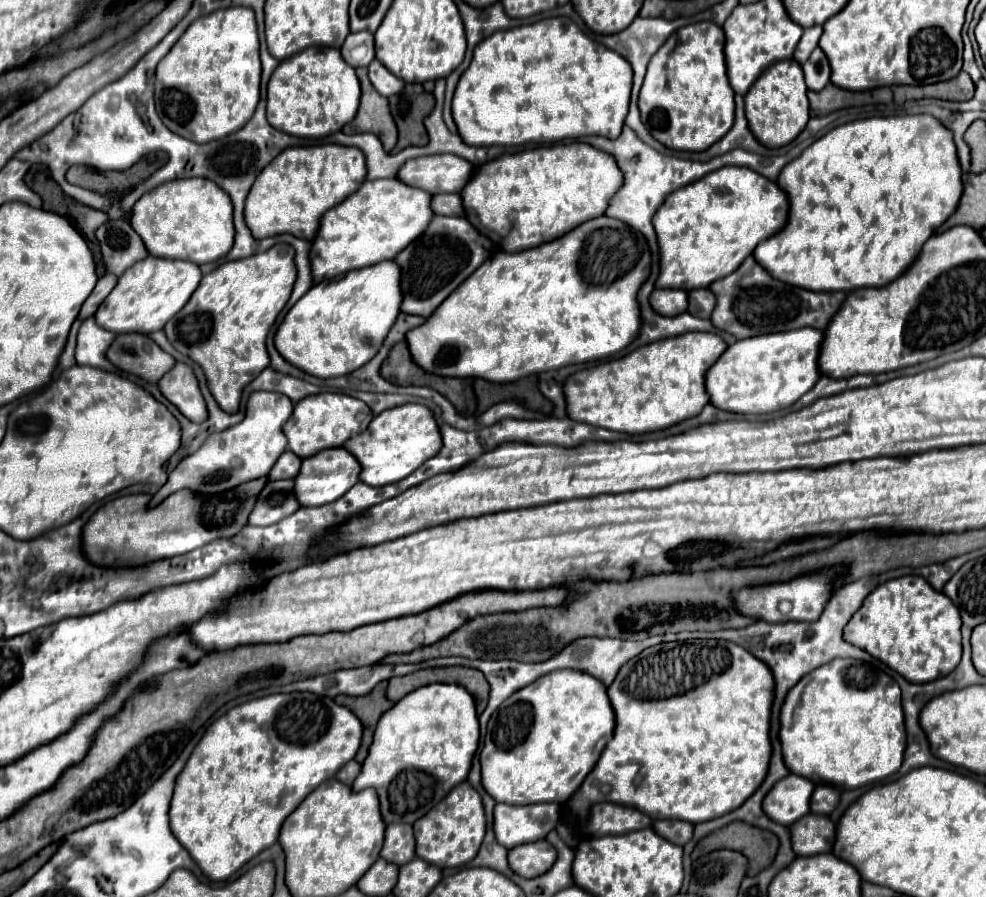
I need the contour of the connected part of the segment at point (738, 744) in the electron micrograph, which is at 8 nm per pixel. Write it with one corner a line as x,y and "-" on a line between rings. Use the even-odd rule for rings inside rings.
692,639
692,641
660,643
660,645
644,649
642,653
628,659
620,667
616,679
608,687
608,697
610,697
610,703
612,703
612,709
616,715
614,737
604,747
598,763
588,773
582,787
568,801
570,815
578,821
584,821
592,803
610,801
610,803
634,807
634,809
646,813
650,819
682,819
688,823
702,823
702,821
722,817
722,815
730,813
732,809
740,807
760,787
762,779
766,777
766,763
770,763
772,747
770,747
770,739
768,739
768,719
770,719
770,705
772,705
770,703
772,689
774,689
774,679
770,679
770,669
766,667
766,663
758,663
758,659
754,659
754,655
750,655
748,651
742,651
742,647
738,647
736,643
730,643
730,641

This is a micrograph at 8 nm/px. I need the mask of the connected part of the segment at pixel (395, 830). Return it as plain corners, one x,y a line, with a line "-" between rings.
390,823
386,827
384,835
384,847
380,851
380,857
394,863
402,865
408,863
410,859
416,857
414,851
414,835
412,835
412,825
408,823

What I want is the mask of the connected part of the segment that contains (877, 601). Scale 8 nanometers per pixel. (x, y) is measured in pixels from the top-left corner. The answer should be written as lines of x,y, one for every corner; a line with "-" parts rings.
906,575
878,585
844,627
844,639
898,671
910,683
930,683
956,669
962,657
960,613
924,577

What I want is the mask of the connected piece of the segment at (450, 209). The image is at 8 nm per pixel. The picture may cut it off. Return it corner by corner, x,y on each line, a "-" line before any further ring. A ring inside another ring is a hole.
434,195
430,207
436,215
462,215
462,201
460,195

